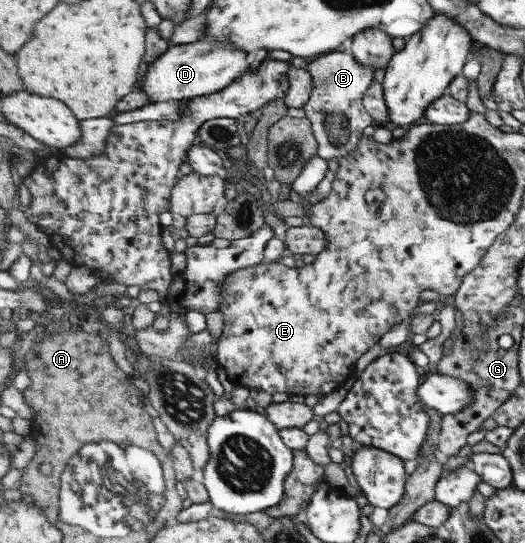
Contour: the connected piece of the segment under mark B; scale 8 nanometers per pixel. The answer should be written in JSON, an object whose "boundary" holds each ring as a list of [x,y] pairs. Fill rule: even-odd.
{"boundary":[[[347,48],[322,53],[310,59],[306,69],[312,77],[312,91],[303,109],[312,122],[318,140],[318,155],[329,159],[347,156],[358,149],[363,130],[373,124],[372,114],[365,108],[363,98],[375,82],[377,69],[359,62]]]}

